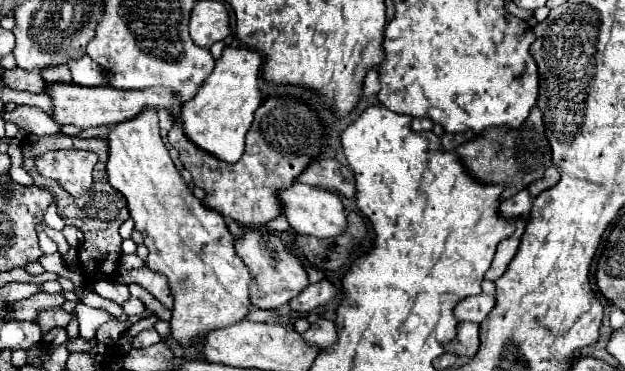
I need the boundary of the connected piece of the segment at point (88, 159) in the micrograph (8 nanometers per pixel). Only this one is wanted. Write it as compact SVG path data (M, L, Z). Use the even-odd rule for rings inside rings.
M47 151L35 159L39 175L57 181L69 195L83 195L93 183L93 167L97 155L93 151Z

